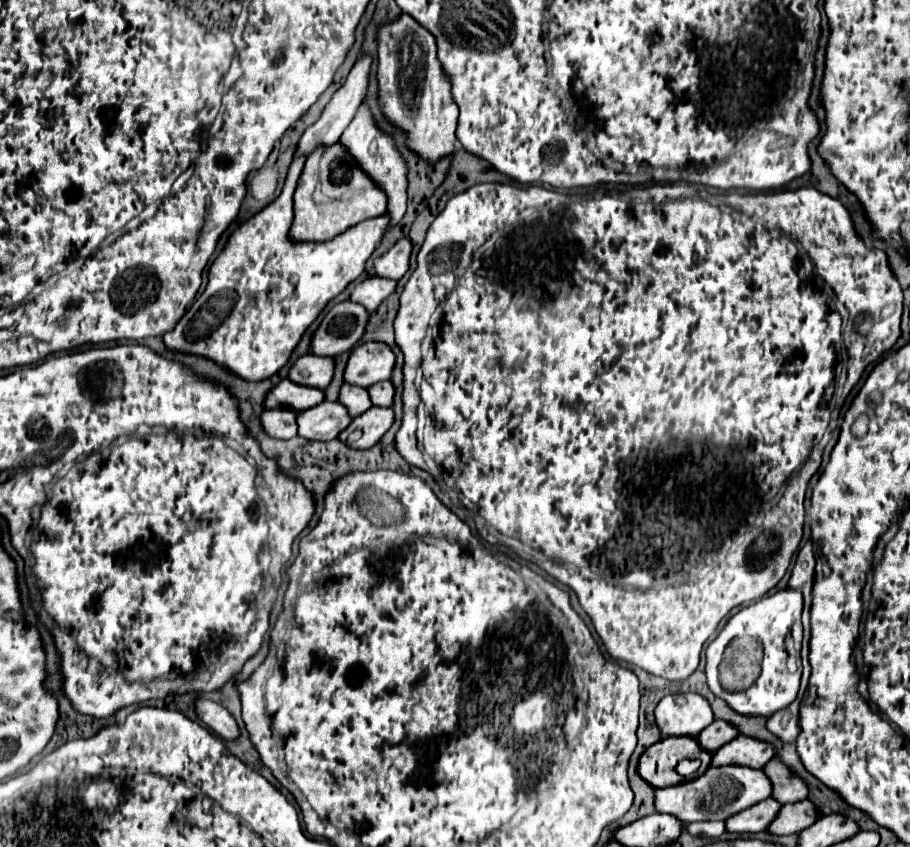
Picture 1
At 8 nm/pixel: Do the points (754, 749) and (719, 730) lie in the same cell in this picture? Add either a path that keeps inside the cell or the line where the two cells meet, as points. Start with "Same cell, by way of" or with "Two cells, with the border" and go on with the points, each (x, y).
Two cells, with the border (712, 753), (715, 753), (727, 742), (731, 742), (731, 740), (740, 736), (740, 734)

